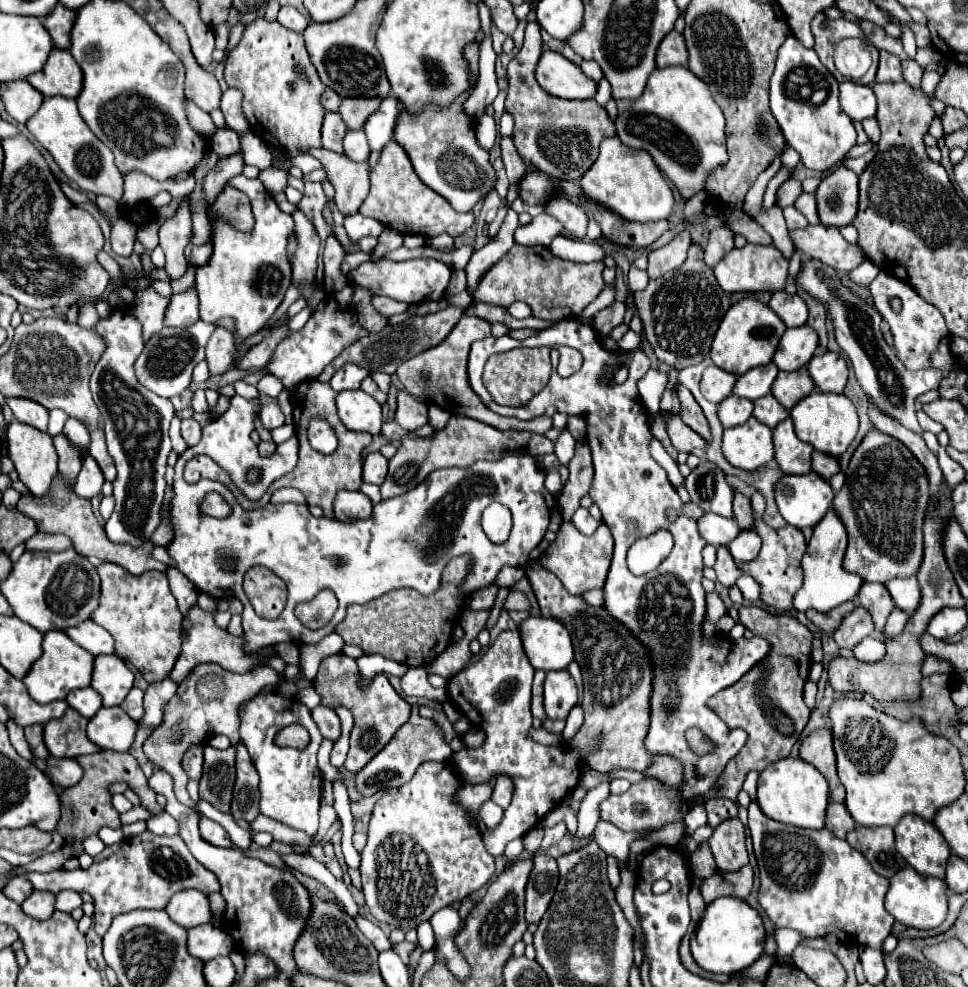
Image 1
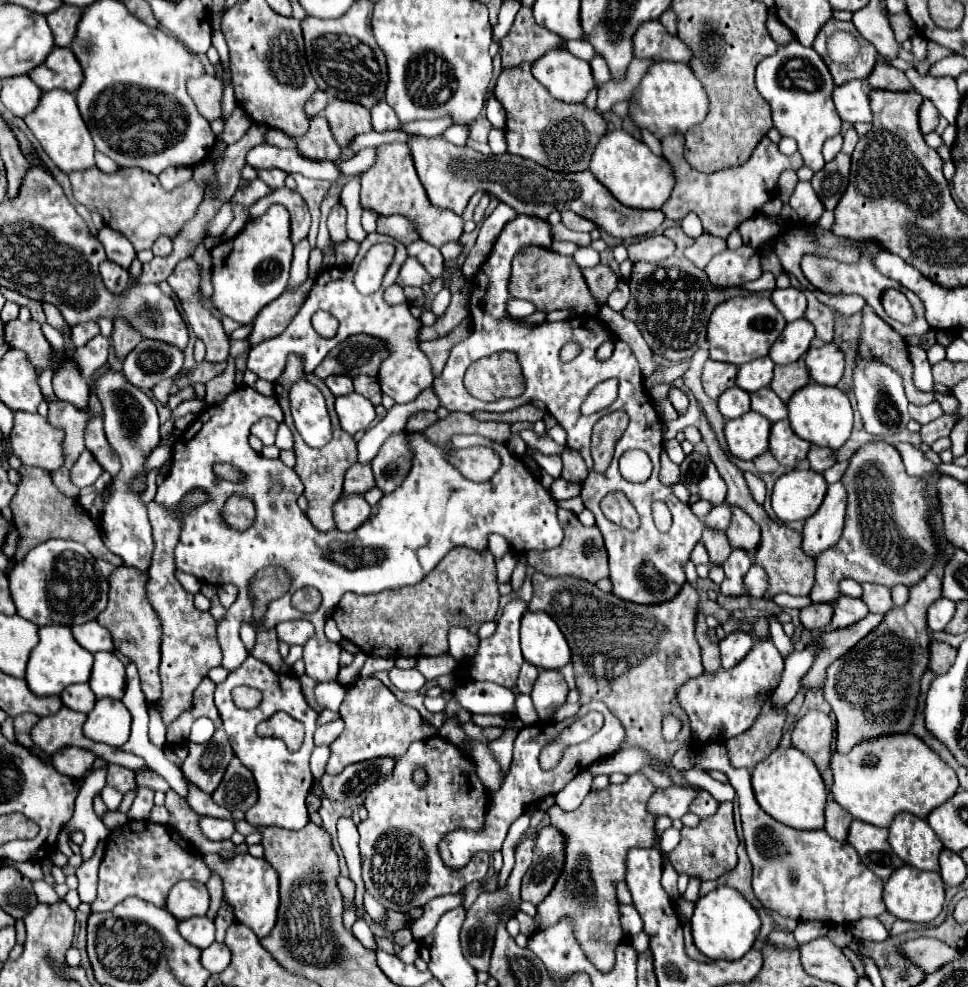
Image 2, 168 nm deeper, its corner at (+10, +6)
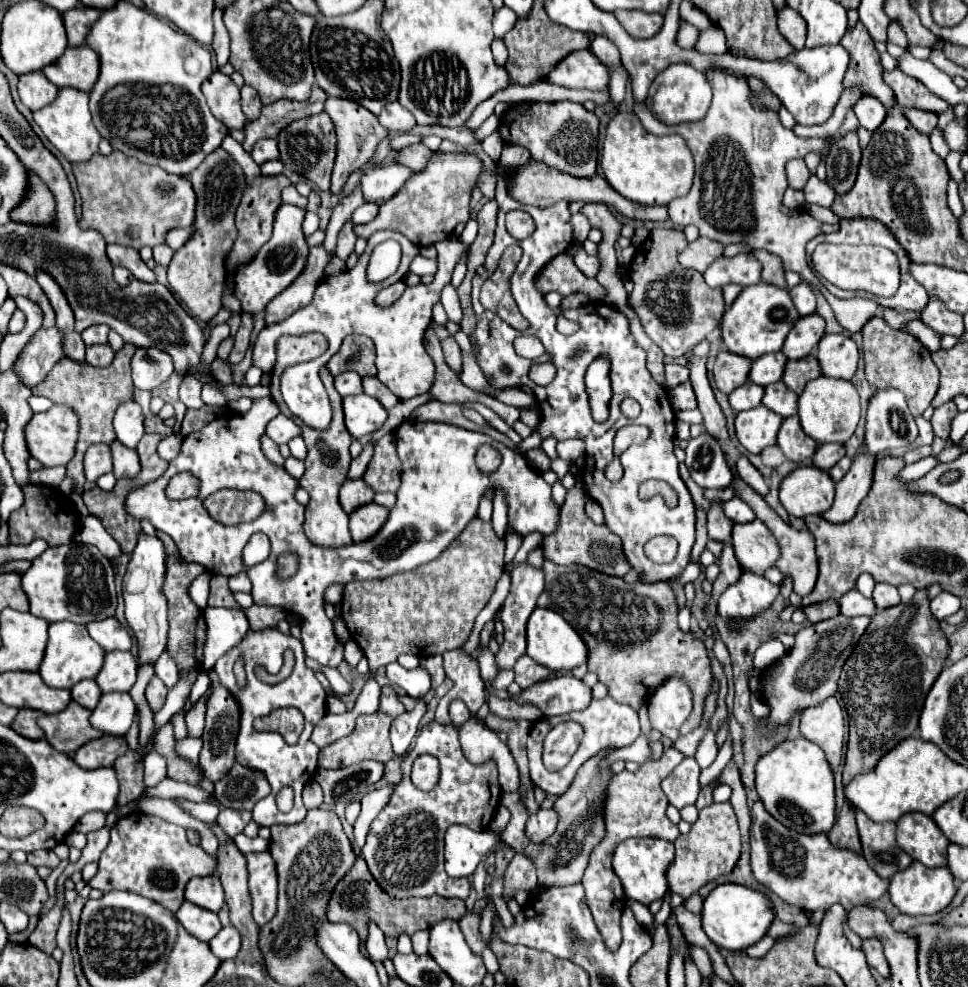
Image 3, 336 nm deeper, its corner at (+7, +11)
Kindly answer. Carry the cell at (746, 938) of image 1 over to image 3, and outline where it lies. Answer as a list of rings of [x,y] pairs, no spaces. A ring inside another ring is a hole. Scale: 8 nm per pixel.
[[[724,883],[724,885],[718,885],[716,889],[712,889],[704,901],[702,929],[718,947],[730,949],[730,951],[740,951],[740,949],[746,949],[746,947],[758,943],[770,929],[774,917],[776,917],[776,911],[764,893],[742,887],[742,885]]]

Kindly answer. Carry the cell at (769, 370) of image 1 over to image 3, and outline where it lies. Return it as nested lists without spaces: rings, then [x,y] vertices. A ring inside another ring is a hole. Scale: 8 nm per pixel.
[[[782,351],[778,353],[770,353],[770,355],[762,355],[758,359],[752,361],[752,371],[750,371],[750,381],[754,381],[756,385],[770,385],[782,379],[784,375],[784,365],[786,365],[786,355]]]

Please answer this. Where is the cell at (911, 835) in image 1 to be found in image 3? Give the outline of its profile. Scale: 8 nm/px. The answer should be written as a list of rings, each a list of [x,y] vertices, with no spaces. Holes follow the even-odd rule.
[[[906,813],[898,819],[898,845],[926,867],[946,865],[946,849],[950,841],[938,829],[934,819],[924,813]]]

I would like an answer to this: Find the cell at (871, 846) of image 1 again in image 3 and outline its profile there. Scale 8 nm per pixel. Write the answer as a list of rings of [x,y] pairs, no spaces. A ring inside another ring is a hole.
[[[856,811],[858,833],[864,849],[864,859],[882,875],[892,879],[898,871],[904,871],[912,859],[896,843],[896,823],[874,823],[864,811]]]

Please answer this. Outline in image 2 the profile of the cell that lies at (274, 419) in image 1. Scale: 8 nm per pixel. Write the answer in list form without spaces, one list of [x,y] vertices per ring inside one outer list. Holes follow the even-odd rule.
[[[261,418],[255,422],[255,426],[251,426],[251,434],[255,434],[265,446],[275,442],[275,430],[277,422],[273,418]]]

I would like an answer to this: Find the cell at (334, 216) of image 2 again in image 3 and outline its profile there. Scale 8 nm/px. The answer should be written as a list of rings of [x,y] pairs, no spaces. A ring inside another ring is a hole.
[[[346,223],[338,235],[338,245],[336,245],[336,257],[346,261],[352,251],[354,251],[354,243],[356,243],[356,235],[352,233],[352,223]]]

